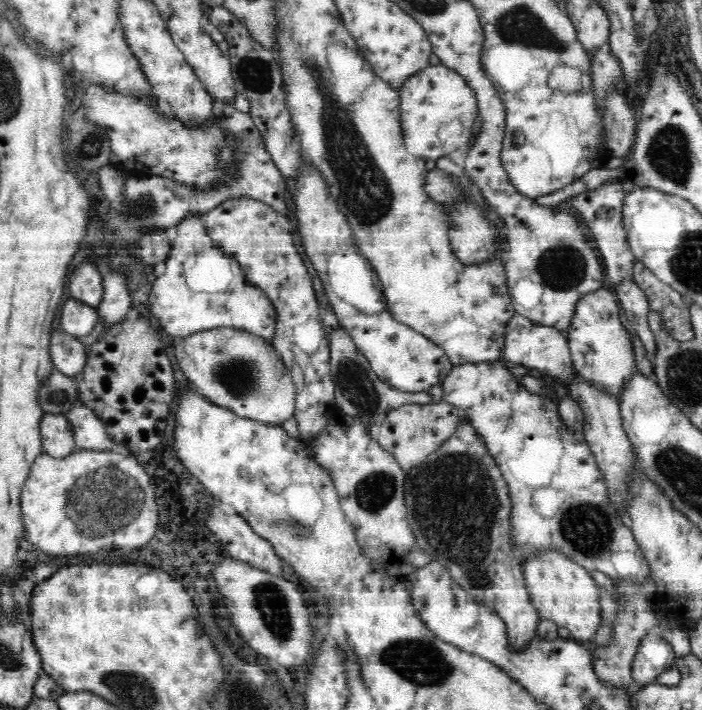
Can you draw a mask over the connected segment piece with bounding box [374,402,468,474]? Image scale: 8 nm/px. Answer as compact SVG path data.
M446 402L427 405L404 405L387 413L380 428L374 431L377 441L398 462L403 471L408 474L414 466L426 462L430 454L435 453L457 430L468 423L466 411L460 410Z

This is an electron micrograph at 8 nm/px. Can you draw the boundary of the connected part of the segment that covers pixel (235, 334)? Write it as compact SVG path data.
M220 328L198 332L198 335L178 341L174 346L174 354L180 370L196 391L215 405L231 410L236 416L277 427L294 416L297 395L291 376L272 346L264 339L234 328Z

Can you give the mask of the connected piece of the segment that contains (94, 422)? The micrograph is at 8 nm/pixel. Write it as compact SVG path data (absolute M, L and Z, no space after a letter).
M80 400L74 402L72 408L65 412L64 416L72 427L75 445L78 450L92 449L122 456L131 455L128 449L120 444L112 443L108 439L104 427L102 427L102 421Z

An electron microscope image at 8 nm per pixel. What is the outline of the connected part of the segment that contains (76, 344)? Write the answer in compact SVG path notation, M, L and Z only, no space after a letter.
M51 332L49 354L54 372L73 378L82 372L88 355L79 338L65 332Z

